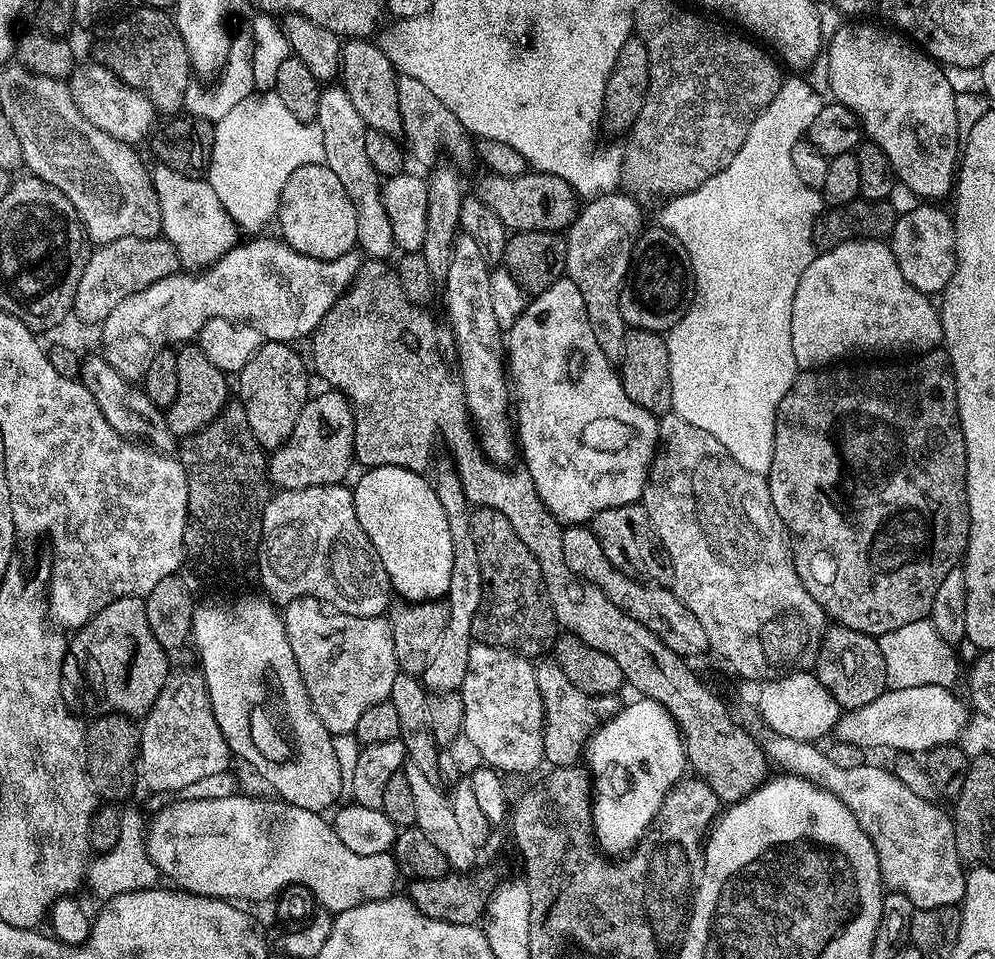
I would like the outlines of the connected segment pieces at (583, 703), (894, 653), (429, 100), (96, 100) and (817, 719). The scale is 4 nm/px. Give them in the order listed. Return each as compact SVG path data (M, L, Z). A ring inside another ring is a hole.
M544 658L535 665L536 685L544 703L544 760L557 768L577 763L585 751L588 737L596 731L598 722L619 712L619 695L591 696L574 686L560 669L555 659Z
M931 619L910 622L910 626L898 626L890 634L879 637L882 656L885 659L887 687L906 690L906 686L942 686L952 688L960 676L960 664L956 661L957 649L938 634Z
M397 75L396 97L402 140L409 149L412 147L414 151L421 152L424 156L432 156L441 148L452 160L464 160L467 156L473 155L474 144L469 133L464 131L462 122L458 122L454 113L441 100L434 98L434 94L430 94L430 90L426 90L426 86L418 82L418 78Z
M81 63L67 81L68 89L72 91L76 108L82 114L82 118L86 118L86 122L94 122L98 130L110 134L110 138L118 138L123 144L136 146L139 145L139 140L147 141L150 133L157 127L158 119L152 99L146 92L140 92L119 80L105 64L91 63Z
M815 671L791 672L777 680L766 680L759 685L760 716L771 731L786 734L786 738L823 741L823 736L835 729L842 709L834 695L819 681Z

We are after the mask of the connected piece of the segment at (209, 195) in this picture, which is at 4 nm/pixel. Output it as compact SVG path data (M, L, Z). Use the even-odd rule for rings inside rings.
M159 162L153 165L150 171L154 194L160 207L160 231L163 239L169 240L178 250L178 258L185 269L207 268L236 247L237 226L226 214L222 202L218 202L218 194L214 194L207 179L184 176Z

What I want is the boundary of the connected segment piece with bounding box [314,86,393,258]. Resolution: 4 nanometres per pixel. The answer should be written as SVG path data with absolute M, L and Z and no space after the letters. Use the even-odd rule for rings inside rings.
M328 86L321 91L318 98L318 114L314 123L322 130L323 164L330 170L334 170L334 174L338 174L338 182L342 182L346 194L356 207L356 217L358 217L357 245L365 253L368 251L369 257L383 257L385 255L384 247L393 243L392 232L384 214L383 202L380 199L381 189L378 187L376 171L374 166L370 166L370 161L366 159L364 141L368 128L362 114L358 114L358 110L354 110L354 102L350 102L344 87Z

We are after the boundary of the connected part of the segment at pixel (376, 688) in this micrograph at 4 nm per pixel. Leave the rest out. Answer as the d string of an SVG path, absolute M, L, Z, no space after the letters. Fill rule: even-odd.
M313 596L287 601L283 605L282 615L286 634L290 638L290 650L294 650L298 670L318 718L322 718L326 730L333 737L355 733L358 718L362 718L364 711L391 697L394 678L398 675L394 634L387 619L384 616L351 616L345 612L325 610Z

